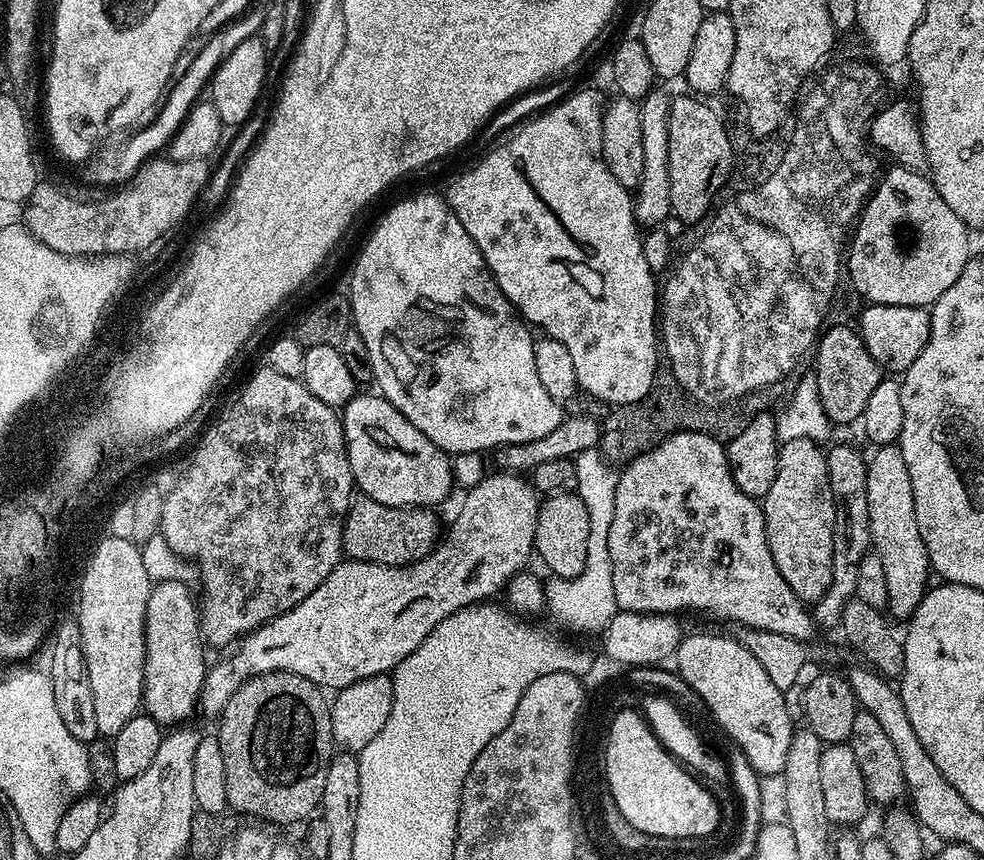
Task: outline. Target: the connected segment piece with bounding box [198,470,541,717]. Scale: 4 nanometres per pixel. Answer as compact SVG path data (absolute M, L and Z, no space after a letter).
M496 470L496 473L485 475L484 480L478 482L473 488L467 489L463 493L464 501L460 504L460 513L456 516L456 521L452 524L452 529L447 529L446 535L441 543L436 545L430 555L422 558L413 564L404 564L400 568L391 568L385 564L375 564L374 562L366 562L365 560L349 560L341 559L339 566L334 570L330 570L330 574L322 582L322 586L318 586L318 590L314 590L314 594L310 594L306 598L302 598L302 602L298 602L298 606L294 606L289 612L282 613L281 616L275 616L270 622L261 624L260 627L248 633L247 636L240 637L238 643L231 649L232 656L224 656L216 665L214 663L207 669L204 680L204 688L201 690L199 700L199 711L204 711L206 715L215 717L223 712L226 702L230 702L230 698L240 689L247 680L254 676L261 676L263 672L289 672L290 674L298 674L302 678L306 678L310 682L314 682L321 689L339 690L350 686L354 682L358 682L362 678L370 678L371 676L383 676L391 673L400 665L404 659L410 654L414 654L414 650L418 650L418 646L422 646L422 642L432 633L436 627L446 618L450 618L450 614L454 614L463 608L473 607L481 602L488 602L493 599L495 592L503 593L508 581L514 579L519 572L525 571L529 567L528 559L534 556L534 530L536 529L536 519L538 518L538 510L541 501L538 499L538 493L531 483L523 475L515 472L505 472Z

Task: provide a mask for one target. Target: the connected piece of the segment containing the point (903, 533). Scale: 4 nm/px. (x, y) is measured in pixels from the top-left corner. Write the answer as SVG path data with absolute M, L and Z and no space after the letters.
M899 443L881 444L873 452L876 453L866 460L866 502L870 510L872 548L886 573L887 611L904 622L916 613L930 587L928 551L926 542L922 542L922 534L918 534L918 518L914 518L914 486L910 486L910 470L906 470L906 458L902 458Z

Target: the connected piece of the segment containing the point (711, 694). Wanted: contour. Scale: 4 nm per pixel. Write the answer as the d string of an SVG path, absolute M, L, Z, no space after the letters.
M685 635L676 648L674 663L675 671L701 696L710 716L729 736L728 740L745 752L754 771L760 776L781 774L794 724L784 701L785 693L770 682L758 658L731 635Z

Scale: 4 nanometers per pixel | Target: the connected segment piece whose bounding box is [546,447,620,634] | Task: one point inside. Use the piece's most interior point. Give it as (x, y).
(586, 603)

